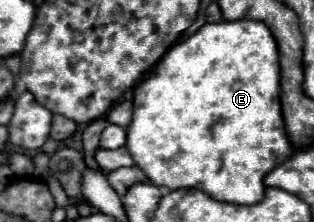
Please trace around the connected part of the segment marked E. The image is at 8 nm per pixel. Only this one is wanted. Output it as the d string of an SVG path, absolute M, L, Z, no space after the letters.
M240 19L240 21L220 21L220 23L206 23L200 27L192 37L186 41L174 45L164 59L158 63L158 67L148 75L146 81L136 85L134 89L134 115L132 123L126 129L128 141L126 147L134 159L134 163L146 173L146 177L158 185L168 189L202 189L208 195L212 195L218 201L226 203L238 203L238 205L254 205L256 201L264 199L264 177L278 165L282 165L286 159L292 157L292 143L288 141L288 135L284 133L284 119L280 113L280 57L276 49L276 41L272 37L272 31L262 21L252 19Z

